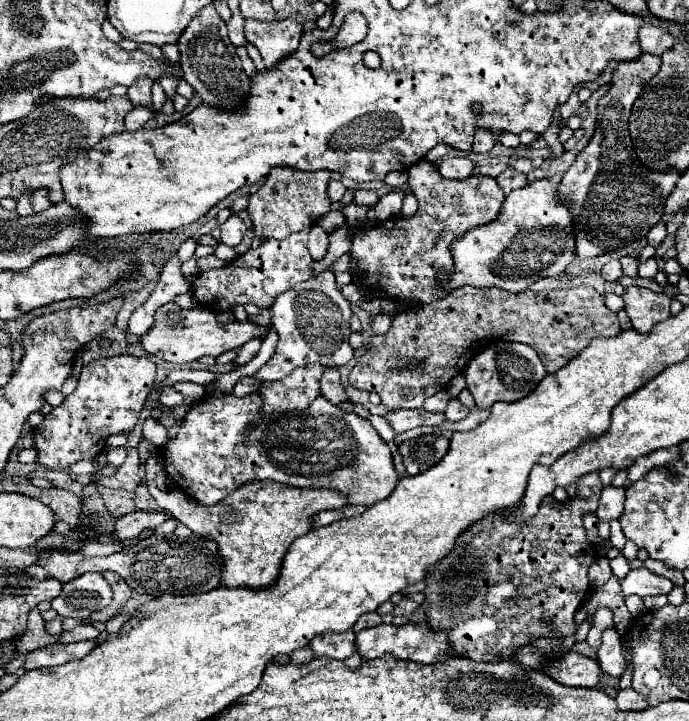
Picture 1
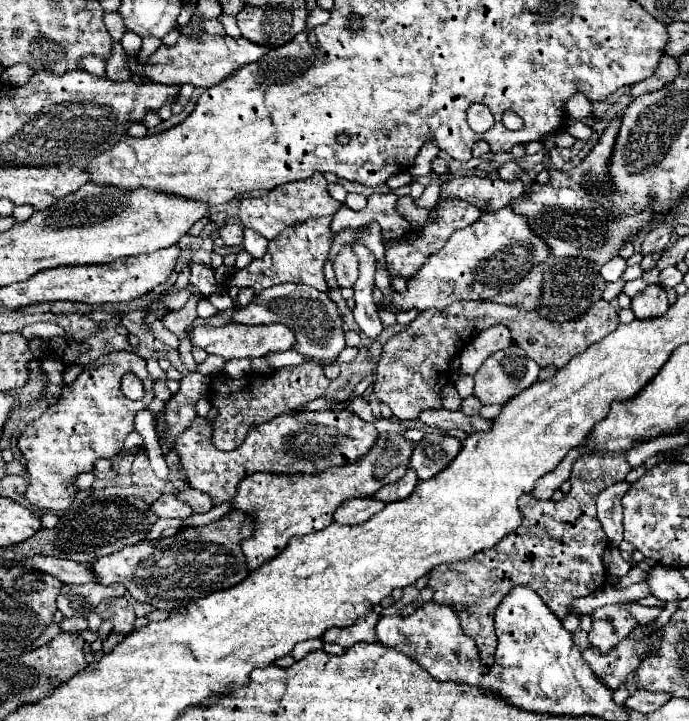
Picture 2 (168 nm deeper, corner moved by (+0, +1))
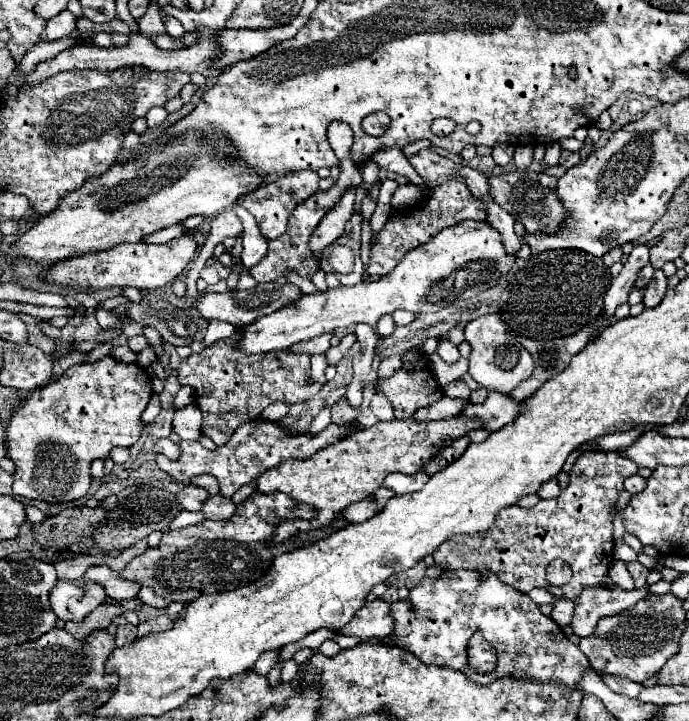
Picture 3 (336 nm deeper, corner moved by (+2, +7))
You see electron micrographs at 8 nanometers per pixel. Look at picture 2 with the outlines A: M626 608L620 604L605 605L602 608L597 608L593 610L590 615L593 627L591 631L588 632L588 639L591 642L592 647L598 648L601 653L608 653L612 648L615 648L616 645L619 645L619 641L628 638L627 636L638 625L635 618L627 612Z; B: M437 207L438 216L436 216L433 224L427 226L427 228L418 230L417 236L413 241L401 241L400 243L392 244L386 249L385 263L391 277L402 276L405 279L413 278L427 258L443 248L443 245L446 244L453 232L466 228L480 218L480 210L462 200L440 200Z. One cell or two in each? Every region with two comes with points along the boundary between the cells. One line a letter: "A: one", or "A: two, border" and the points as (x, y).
A: one
B: one

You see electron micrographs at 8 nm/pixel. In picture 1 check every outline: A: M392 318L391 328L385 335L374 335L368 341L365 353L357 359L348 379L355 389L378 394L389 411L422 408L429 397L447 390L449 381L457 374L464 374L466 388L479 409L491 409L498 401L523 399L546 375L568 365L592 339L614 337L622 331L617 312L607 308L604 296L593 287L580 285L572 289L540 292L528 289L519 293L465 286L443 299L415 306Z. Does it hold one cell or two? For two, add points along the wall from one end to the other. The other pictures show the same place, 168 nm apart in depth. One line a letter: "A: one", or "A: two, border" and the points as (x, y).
A: two, border (464, 373), (468, 361), (480, 349), (496, 339), (528, 344), (536, 352), (548, 373)

